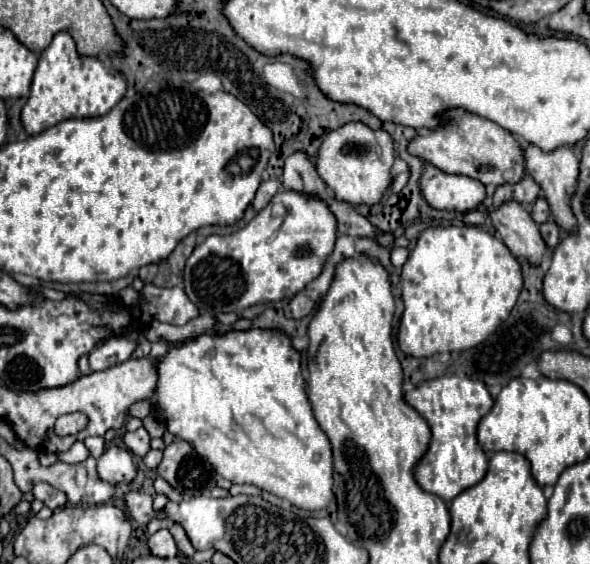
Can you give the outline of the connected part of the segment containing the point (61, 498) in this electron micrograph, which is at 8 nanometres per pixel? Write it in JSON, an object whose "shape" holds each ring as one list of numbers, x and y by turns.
{"shape":[[46,482,36,484,34,490,32,490,32,494,36,496,36,500,42,500,50,510,64,508,66,502,68,502,68,498,66,498,66,494,62,490,58,490,58,488,54,488,54,486,46,484]]}

